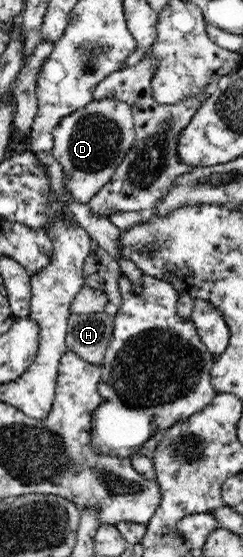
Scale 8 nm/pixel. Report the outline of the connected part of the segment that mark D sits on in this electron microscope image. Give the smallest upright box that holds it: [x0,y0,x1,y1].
[51,99,134,204]

